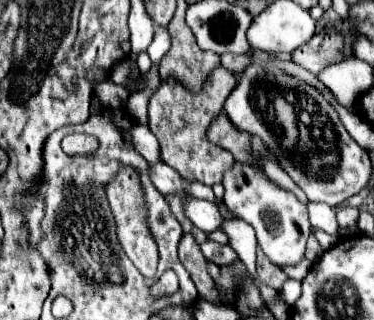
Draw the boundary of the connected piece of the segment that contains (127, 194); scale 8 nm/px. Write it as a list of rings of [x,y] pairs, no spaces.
[[[123,167],[123,171],[119,171],[119,175],[115,177],[115,183],[111,183],[111,187],[107,187],[107,197],[109,197],[111,209],[115,213],[119,241],[121,241],[127,257],[133,261],[133,265],[139,269],[139,273],[143,273],[145,277],[153,277],[157,273],[159,253],[157,253],[155,241],[151,239],[151,233],[147,233],[147,223],[143,223],[143,195],[139,191],[139,179],[137,179],[135,171],[131,171],[131,167]]]

